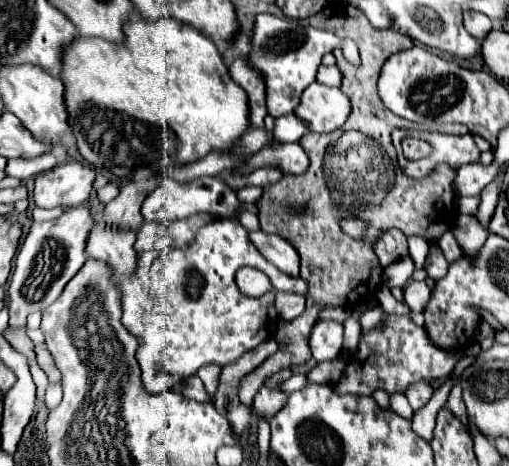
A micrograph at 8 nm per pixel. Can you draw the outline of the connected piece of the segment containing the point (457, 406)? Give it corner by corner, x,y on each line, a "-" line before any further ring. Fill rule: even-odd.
456,385
452,391
450,391
450,397
446,401
448,411
452,411
452,415
456,415
456,419
460,419
460,423
464,423
466,427
470,427
470,421
468,421
468,415
466,415
466,407
464,407
464,401
462,401
462,389
460,385

